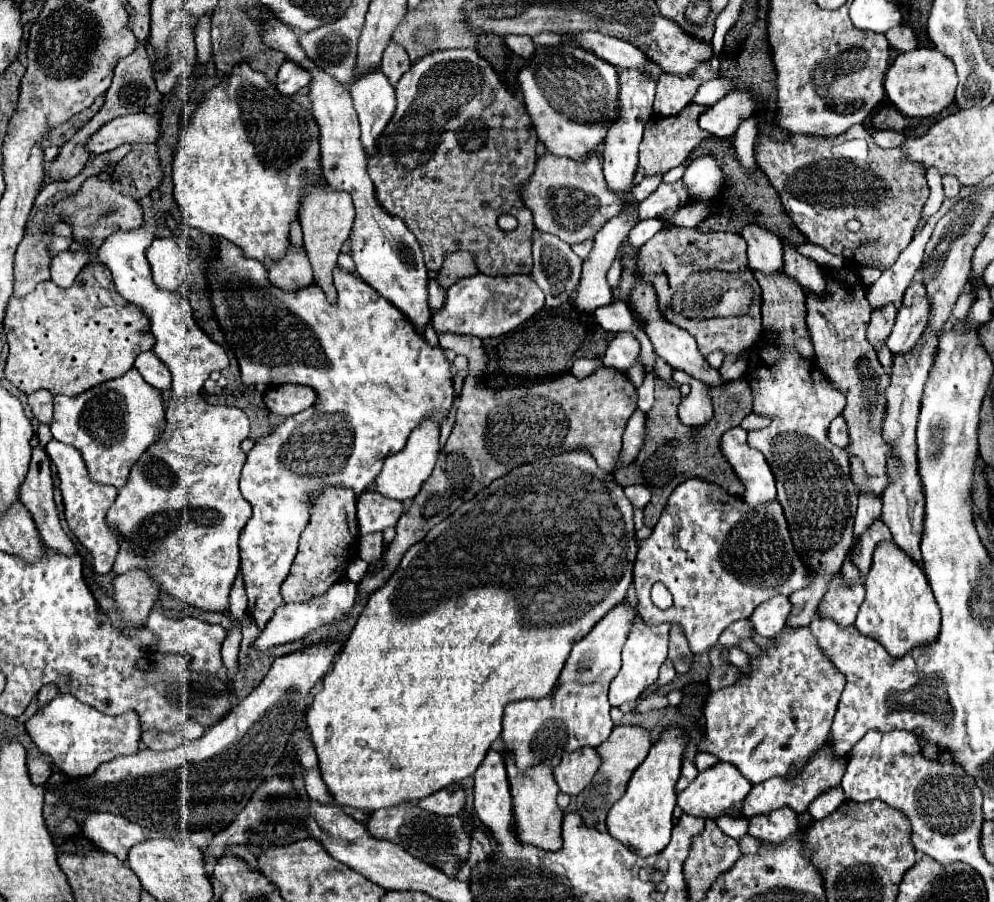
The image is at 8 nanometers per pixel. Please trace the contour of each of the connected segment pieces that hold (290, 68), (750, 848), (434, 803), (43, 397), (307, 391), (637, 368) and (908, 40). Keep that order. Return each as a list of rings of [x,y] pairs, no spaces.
[[[292,61],[282,63],[280,71],[278,71],[278,81],[276,81],[276,89],[284,95],[292,95],[298,89],[306,87],[310,83],[310,73],[306,73],[304,69],[300,69],[300,65],[294,65]]]
[[[746,835],[738,840],[740,850],[743,854],[758,853],[758,839],[754,839],[752,835]]]
[[[450,785],[442,789],[442,793],[434,793],[434,797],[418,801],[418,807],[434,815],[458,815],[462,813],[464,803],[466,803],[466,789],[462,785]]]
[[[38,391],[38,393],[30,395],[28,405],[40,423],[52,421],[52,395],[48,391]]]
[[[292,383],[278,385],[278,387],[270,389],[264,397],[266,407],[272,413],[284,415],[284,417],[290,417],[290,415],[296,415],[296,413],[308,409],[310,405],[314,405],[314,401],[316,401],[314,389],[304,387],[304,385],[292,385]]]
[[[636,361],[636,363],[626,371],[626,377],[628,377],[636,387],[640,387],[642,381],[644,381],[644,377],[646,377],[646,371],[644,371],[642,361]]]
[[[900,25],[900,27],[894,27],[886,33],[886,39],[890,43],[890,47],[898,49],[898,51],[912,51],[914,47],[918,47],[918,39],[916,39],[916,33],[906,27],[906,25]]]

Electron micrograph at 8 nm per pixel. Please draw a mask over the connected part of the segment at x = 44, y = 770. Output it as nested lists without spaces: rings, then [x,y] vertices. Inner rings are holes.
[[[30,759],[28,761],[28,775],[30,775],[30,781],[34,785],[38,785],[38,787],[44,785],[46,779],[50,777],[50,773],[52,773],[52,769],[46,761],[42,761],[42,759]]]

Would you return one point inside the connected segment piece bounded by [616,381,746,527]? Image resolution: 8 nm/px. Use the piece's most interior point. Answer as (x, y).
(672, 452)

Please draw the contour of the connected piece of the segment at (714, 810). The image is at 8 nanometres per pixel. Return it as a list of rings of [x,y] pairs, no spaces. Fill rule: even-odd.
[[[718,761],[714,767],[698,773],[698,777],[678,795],[678,805],[684,813],[700,817],[700,819],[716,819],[718,815],[724,815],[734,803],[742,801],[746,797],[746,793],[750,793],[752,783],[746,781],[746,777],[742,777],[742,773],[738,773],[738,769],[730,763]]]

